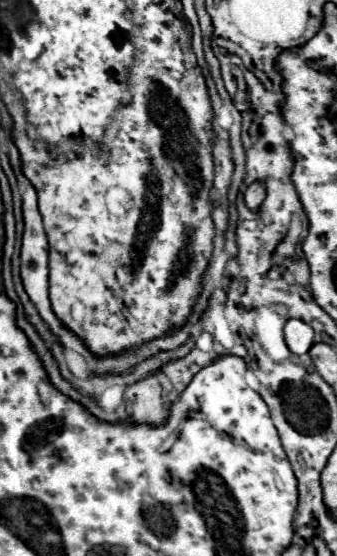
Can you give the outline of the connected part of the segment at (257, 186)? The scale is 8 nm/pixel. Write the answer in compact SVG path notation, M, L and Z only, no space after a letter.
M251 183L245 191L245 203L251 211L259 211L261 203L265 199L265 187L261 183Z

